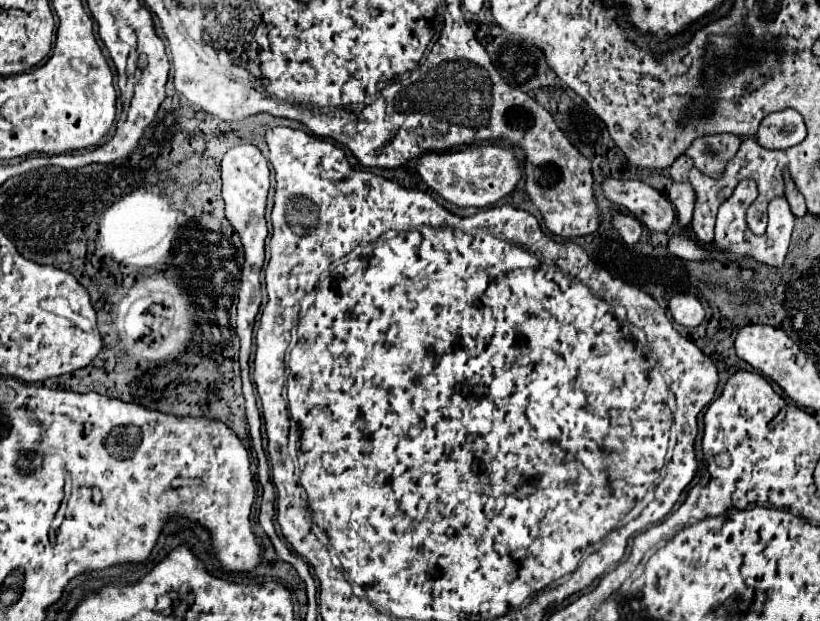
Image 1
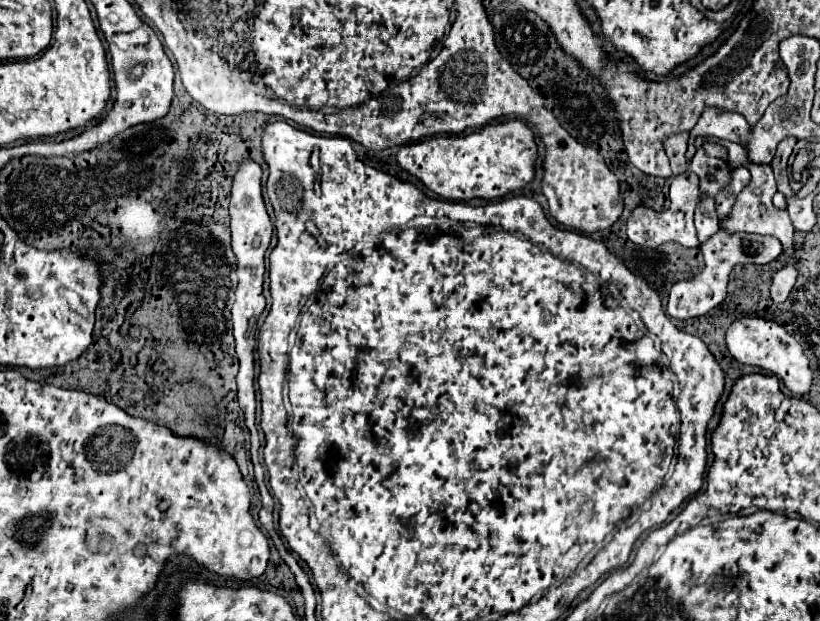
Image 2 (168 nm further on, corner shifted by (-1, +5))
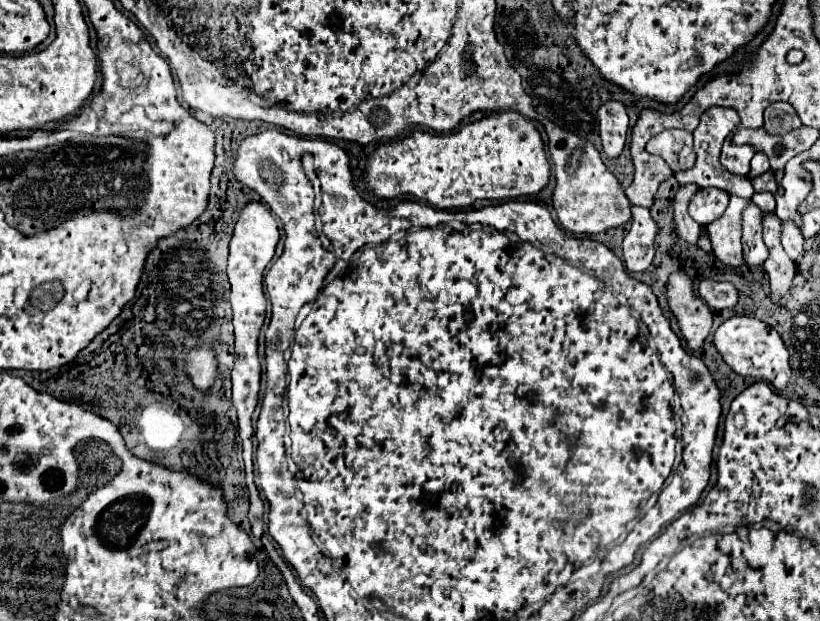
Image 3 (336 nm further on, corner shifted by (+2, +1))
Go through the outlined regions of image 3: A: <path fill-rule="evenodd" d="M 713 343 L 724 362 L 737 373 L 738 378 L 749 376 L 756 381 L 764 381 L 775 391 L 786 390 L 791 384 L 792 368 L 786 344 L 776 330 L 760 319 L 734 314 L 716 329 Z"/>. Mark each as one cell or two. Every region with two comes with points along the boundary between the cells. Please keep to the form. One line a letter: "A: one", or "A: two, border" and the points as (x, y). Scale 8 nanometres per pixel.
A: one

